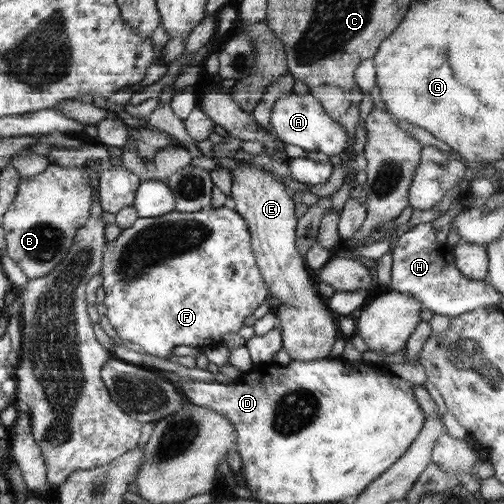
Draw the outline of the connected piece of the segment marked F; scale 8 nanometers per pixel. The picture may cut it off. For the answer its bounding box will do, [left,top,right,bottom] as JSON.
[101,204,268,359]

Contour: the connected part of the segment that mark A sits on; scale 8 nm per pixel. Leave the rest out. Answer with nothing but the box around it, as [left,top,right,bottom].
[270,94,348,156]

